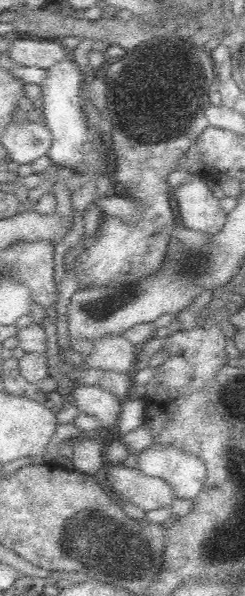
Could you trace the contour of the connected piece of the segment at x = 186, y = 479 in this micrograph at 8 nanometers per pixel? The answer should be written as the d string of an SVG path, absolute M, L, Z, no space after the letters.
M153 443L138 454L136 468L144 475L162 478L178 499L192 500L205 486L205 463L195 453L172 445Z

